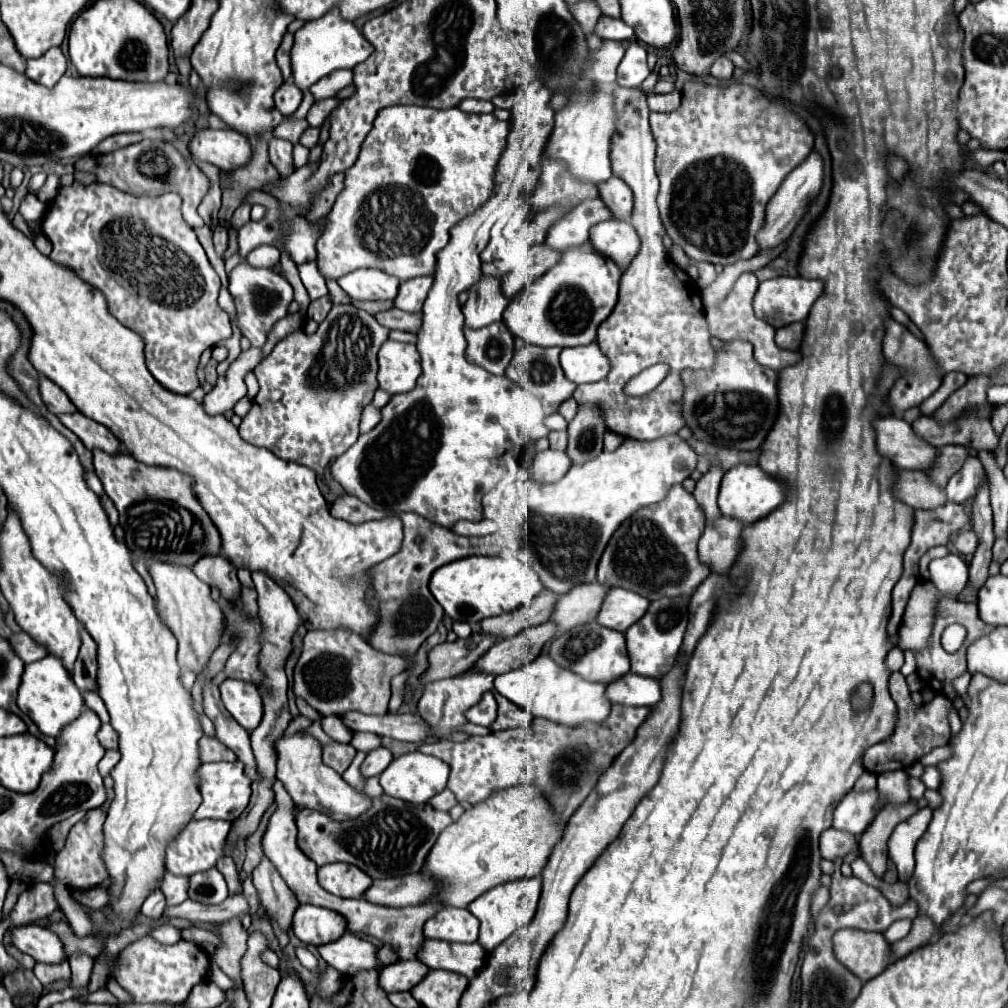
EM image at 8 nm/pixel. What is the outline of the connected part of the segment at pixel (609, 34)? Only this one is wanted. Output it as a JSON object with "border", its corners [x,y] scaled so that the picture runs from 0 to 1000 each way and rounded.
{"border":[[[595,16],[593,26],[591,26],[591,36],[595,36],[597,40],[625,40],[629,36],[629,30],[617,22],[617,20],[609,20],[603,16]]]}

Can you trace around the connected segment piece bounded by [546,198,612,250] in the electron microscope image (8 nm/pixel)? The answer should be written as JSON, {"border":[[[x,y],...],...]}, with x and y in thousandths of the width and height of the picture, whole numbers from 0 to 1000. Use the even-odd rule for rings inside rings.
{"border":[[[587,196],[585,200],[577,200],[546,226],[542,242],[550,248],[562,248],[565,244],[573,244],[577,240],[583,240],[585,226],[589,222],[605,218],[605,216],[607,216],[607,212],[595,196]]]}

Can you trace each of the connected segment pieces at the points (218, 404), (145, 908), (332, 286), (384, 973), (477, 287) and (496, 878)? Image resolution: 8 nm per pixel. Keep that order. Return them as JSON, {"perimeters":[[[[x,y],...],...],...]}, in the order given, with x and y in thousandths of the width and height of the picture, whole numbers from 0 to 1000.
{"perimeters":[[[[246,345],[238,349],[238,353],[226,363],[222,373],[216,373],[216,379],[210,389],[202,393],[202,405],[206,411],[222,411],[224,407],[230,407],[232,401],[244,393],[244,381],[242,373],[250,369],[256,359],[260,359],[260,347]]],[[[155,883],[155,885],[151,885],[151,887],[143,893],[143,897],[141,897],[141,907],[143,907],[145,911],[149,911],[149,913],[155,913],[155,911],[161,909],[163,901],[165,901],[165,891],[161,889],[159,883]]],[[[325,278],[325,288],[329,302],[347,302],[347,296],[341,292],[341,288],[335,284],[333,278]]],[[[395,952],[377,962],[375,974],[377,980],[383,984],[401,984],[401,982],[409,982],[425,964],[427,960],[417,952],[407,952],[407,954]]],[[[478,272],[478,276],[466,284],[464,300],[458,304],[458,312],[464,325],[478,325],[498,317],[502,304],[504,298],[498,292],[496,276],[482,276],[482,272]]],[[[506,780],[506,784],[494,784],[482,796],[468,800],[454,815],[438,823],[423,851],[421,865],[425,863],[442,877],[433,889],[435,893],[462,901],[488,879],[534,869],[554,831],[558,831],[558,823],[560,819],[554,819],[554,812],[546,808],[546,800],[542,800],[534,780]]]]}

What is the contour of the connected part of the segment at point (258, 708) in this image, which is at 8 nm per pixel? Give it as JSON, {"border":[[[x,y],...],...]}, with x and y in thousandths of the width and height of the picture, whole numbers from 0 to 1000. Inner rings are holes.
{"border":[[[226,673],[218,679],[218,687],[220,696],[224,704],[230,708],[230,712],[240,722],[250,726],[260,712],[260,692],[256,681],[252,681],[250,677],[236,677]]]}

